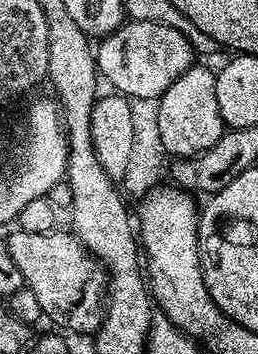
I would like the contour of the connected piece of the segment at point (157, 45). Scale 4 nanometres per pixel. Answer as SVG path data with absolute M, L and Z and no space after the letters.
M130 19L107 35L96 47L98 74L111 83L117 94L130 101L157 101L188 68L195 66L196 54L184 35L166 25Z

